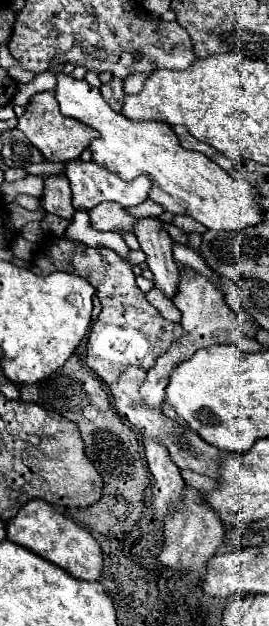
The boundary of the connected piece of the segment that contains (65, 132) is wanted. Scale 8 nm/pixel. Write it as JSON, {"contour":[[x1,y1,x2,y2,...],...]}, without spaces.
{"contour":[[44,91,44,93,36,93,28,105,26,105,26,113,22,117,18,117,18,125,16,125,34,147,40,149,40,153,44,155,46,161,72,161,76,157,80,157,80,153,90,145,92,139,100,137,100,133,88,125,84,125,78,119,72,117,64,117,58,109,58,101,54,97,54,91]]}

